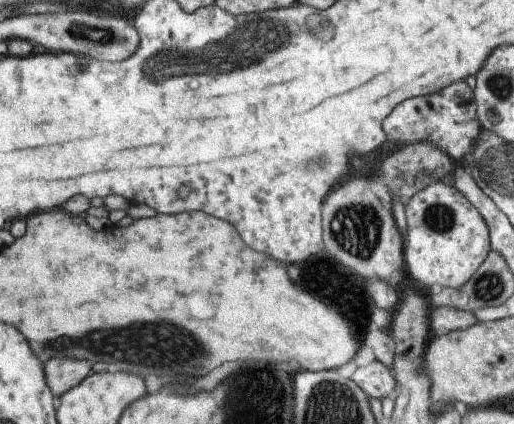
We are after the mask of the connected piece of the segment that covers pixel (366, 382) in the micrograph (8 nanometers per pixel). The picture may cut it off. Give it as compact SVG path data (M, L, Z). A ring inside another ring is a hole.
M373 361L368 366L360 366L352 380L364 389L370 397L386 398L396 388L397 378L383 362Z

